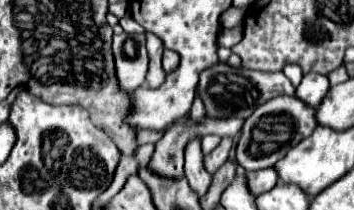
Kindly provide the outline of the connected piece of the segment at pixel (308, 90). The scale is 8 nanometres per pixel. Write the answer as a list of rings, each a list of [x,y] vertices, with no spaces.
[[[307,73],[307,75],[303,75],[301,85],[297,87],[297,97],[317,109],[319,103],[323,101],[323,97],[327,95],[327,91],[329,91],[329,79],[325,75]]]

